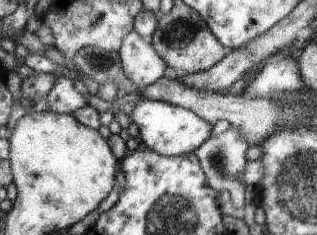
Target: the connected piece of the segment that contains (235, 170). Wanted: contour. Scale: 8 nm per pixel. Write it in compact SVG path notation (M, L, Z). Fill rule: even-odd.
M230 126L225 132L209 137L209 139L205 141L203 145L200 145L194 153L199 158L200 164L204 168L207 185L220 192L229 191L231 201L236 207L234 216L241 217L241 219L243 219L246 188L242 178L243 171L246 170L246 165L248 164L245 153L247 153L249 147L249 141L245 138L243 129Z

